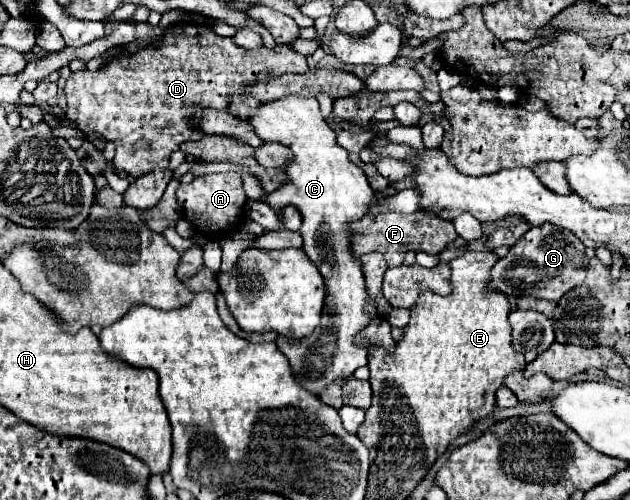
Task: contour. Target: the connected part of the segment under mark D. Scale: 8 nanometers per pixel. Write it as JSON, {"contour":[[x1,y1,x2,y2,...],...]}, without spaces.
{"contour":[[179,22,165,30,165,36,159,48,153,48,153,50,141,48,135,54,117,56,111,62,107,62,101,70,95,70,95,72,91,70,73,72,65,84,65,96,67,96,65,116,71,122,75,122,81,132,97,132,115,144,115,150,117,150,115,168,137,178,123,194,123,204,137,210,149,210,161,200,173,176,173,172,151,172,151,170,165,168,171,152,177,150,183,142,203,138,203,132,199,132,199,128,195,128,193,123,187,123,191,122,191,116,195,116,199,110,205,110,205,108,227,110,231,102,229,98,249,96,247,88,251,84,271,80,287,72,303,74,307,70,309,70,307,58,295,52,291,46,275,46,271,50,261,46,261,48,245,50,237,46,231,38,217,36,209,26,195,26,195,24]]}

